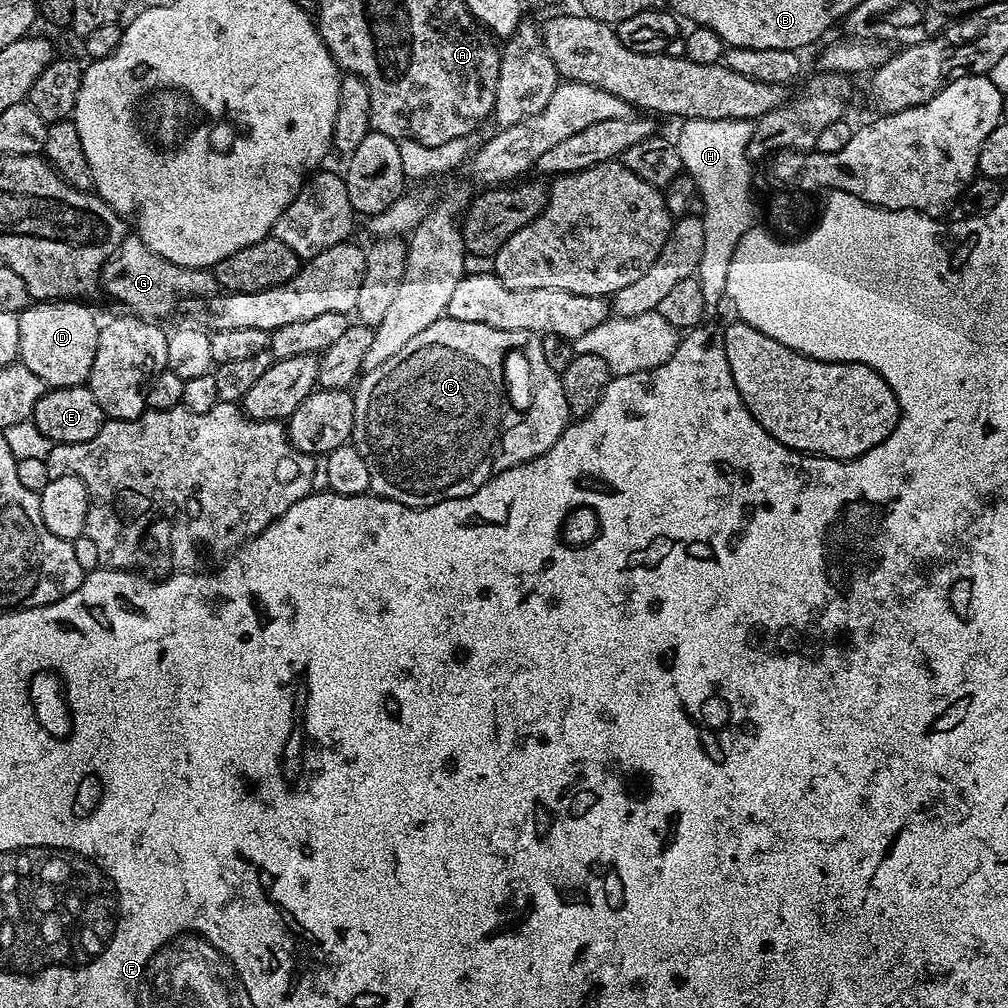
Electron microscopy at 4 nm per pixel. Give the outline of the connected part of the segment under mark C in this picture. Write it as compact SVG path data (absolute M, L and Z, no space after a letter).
M447 318L440 319L422 330L420 334L411 338L406 346L392 358L387 358L386 362L378 369L364 372L359 377L354 388L354 430L350 443L356 447L358 454L366 458L366 470L370 470L370 489L375 495L383 500L393 500L400 505L411 508L432 509L438 502L446 502L454 498L466 498L474 494L493 475L493 469L489 468L487 461L491 460L488 455L492 437L499 436L502 432L502 424L480 424L480 416L484 414L502 414L498 410L484 410L484 404L480 400L506 400L506 392L472 392L472 376L474 376L474 360L478 360L478 354L484 354L484 338L498 338L510 334L510 330L498 330L494 326L486 326L482 322L458 322Z

